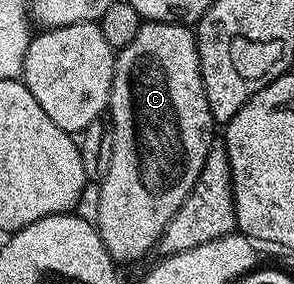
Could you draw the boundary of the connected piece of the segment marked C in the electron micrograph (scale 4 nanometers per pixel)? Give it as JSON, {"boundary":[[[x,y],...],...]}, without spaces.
{"boundary":[[[145,21],[139,35],[116,54],[113,90],[109,96],[108,116],[113,123],[111,167],[99,182],[97,193],[97,234],[103,239],[114,262],[137,261],[161,240],[167,223],[187,199],[207,151],[215,143],[215,122],[201,78],[201,64],[194,30],[172,21]]]}

